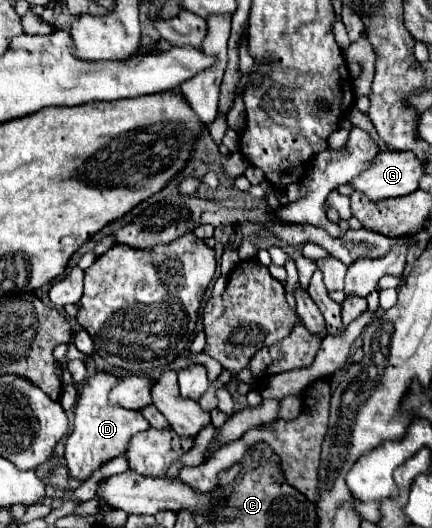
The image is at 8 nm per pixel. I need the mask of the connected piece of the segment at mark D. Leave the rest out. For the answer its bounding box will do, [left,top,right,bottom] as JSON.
[66,372,150,482]

